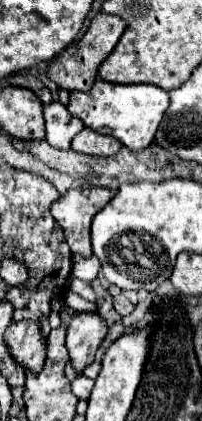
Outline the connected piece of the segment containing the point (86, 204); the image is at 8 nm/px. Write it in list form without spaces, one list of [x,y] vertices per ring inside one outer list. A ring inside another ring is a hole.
[[[78,187],[52,205],[52,215],[64,227],[72,253],[92,257],[90,221],[110,203],[110,197],[114,197],[114,191],[106,187]]]

